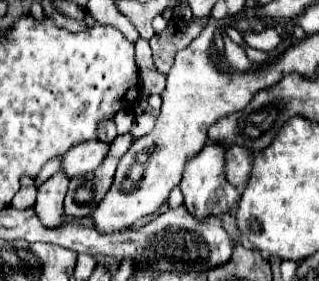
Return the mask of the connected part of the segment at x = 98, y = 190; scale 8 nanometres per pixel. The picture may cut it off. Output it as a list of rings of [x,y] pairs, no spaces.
[[[129,134],[117,136],[109,148],[109,154],[105,156],[105,160],[101,162],[101,166],[97,170],[93,170],[91,174],[71,178],[69,190],[65,196],[65,214],[67,216],[87,216],[91,210],[95,210],[95,206],[107,194],[107,190],[113,182],[117,164],[121,160],[121,156],[127,152],[127,148],[131,146],[131,142],[133,140]]]

